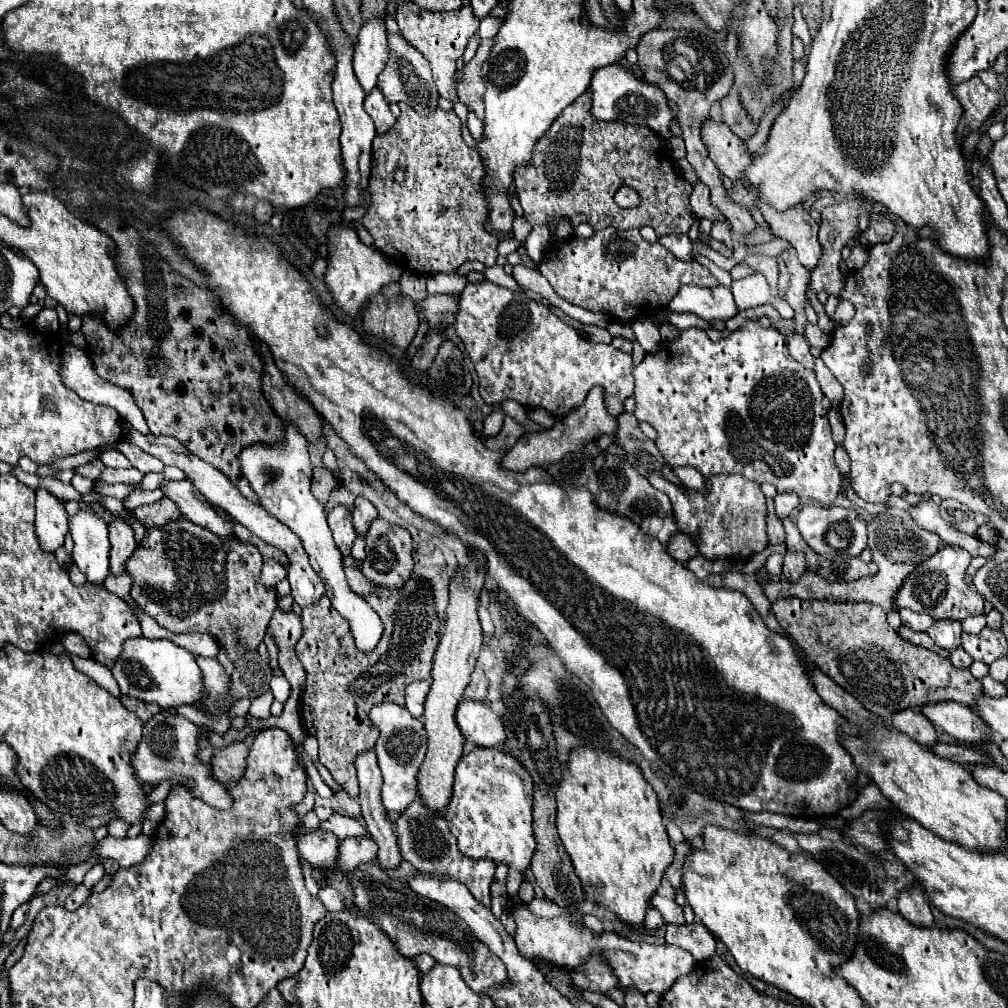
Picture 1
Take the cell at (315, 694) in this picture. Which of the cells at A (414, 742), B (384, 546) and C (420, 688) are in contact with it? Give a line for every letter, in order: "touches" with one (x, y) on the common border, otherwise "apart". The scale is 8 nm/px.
A: touches (370, 720)
B: touches (394, 588)
C: touches (404, 693)

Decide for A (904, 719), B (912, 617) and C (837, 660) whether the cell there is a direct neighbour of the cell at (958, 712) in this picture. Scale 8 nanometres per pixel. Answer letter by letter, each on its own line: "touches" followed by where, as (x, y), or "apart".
A: touches (928, 720)
B: apart
C: touches (947, 700)

